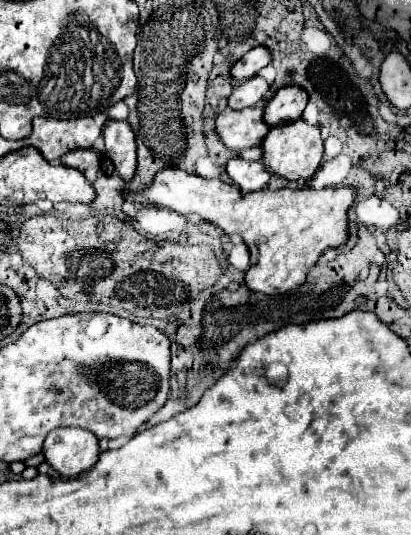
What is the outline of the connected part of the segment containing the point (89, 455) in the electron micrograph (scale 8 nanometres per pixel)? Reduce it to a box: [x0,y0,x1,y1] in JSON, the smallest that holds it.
[44,428,98,478]

